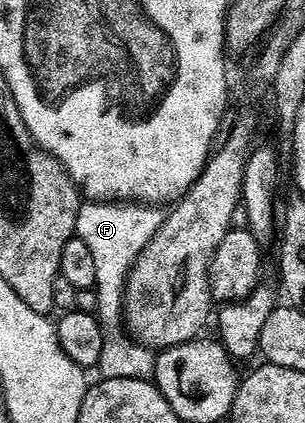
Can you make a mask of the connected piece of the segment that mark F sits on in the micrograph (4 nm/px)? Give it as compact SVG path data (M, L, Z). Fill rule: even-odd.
M87 200L79 204L76 215L75 234L84 239L85 245L94 256L96 266L96 314L100 331L104 335L104 347L100 347L100 359L96 366L102 377L112 379L144 379L154 376L155 350L148 345L131 343L124 336L124 318L122 316L122 296L126 286L126 277L138 258L138 253L156 235L164 213L161 208L150 203L119 203L116 201Z

